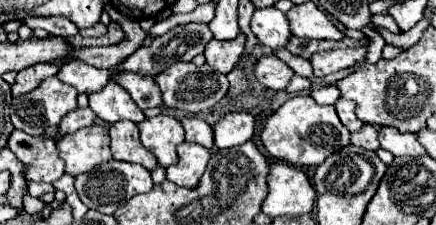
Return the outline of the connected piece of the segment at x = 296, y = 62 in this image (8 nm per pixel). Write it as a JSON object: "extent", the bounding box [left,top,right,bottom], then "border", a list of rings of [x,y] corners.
{"extent":[274,49,312,77],"border":[[[278,49],[276,53],[274,53],[278,59],[282,59],[296,75],[302,75],[302,77],[312,77],[312,65],[308,63],[308,59],[304,59],[304,57],[296,57],[296,55],[292,55],[290,51],[286,51],[286,49]]]}

